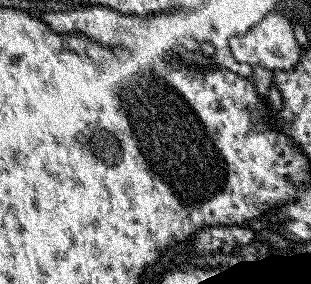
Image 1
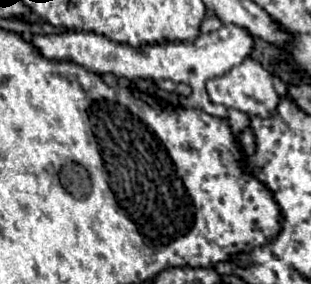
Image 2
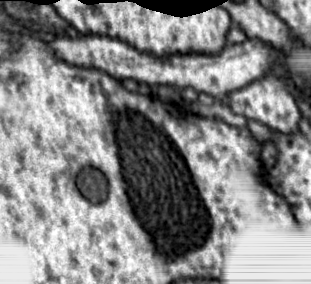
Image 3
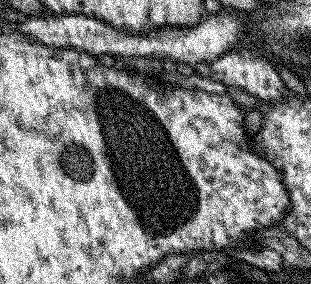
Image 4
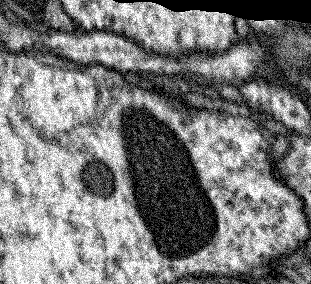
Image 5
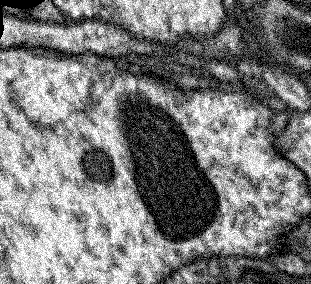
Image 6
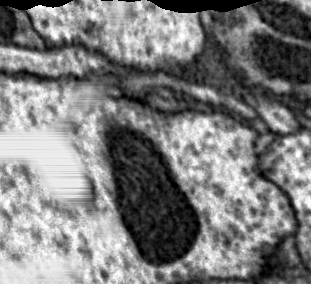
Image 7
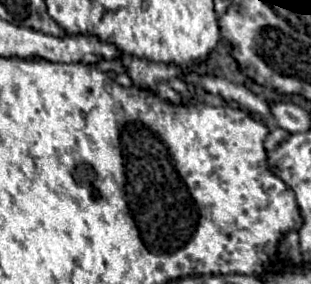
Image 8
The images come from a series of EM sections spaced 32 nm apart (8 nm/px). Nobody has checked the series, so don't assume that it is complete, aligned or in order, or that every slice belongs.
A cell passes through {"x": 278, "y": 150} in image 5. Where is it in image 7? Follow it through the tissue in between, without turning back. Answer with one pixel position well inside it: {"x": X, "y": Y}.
{"x": 265, "y": 140}

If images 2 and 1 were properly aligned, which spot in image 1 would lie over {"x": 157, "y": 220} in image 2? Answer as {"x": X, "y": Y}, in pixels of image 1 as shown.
{"x": 190, "y": 182}

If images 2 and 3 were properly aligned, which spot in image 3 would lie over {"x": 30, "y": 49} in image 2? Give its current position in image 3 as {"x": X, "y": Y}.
{"x": 53, "y": 52}

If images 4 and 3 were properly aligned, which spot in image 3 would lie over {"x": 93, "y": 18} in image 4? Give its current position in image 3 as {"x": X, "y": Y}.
{"x": 118, "y": 41}

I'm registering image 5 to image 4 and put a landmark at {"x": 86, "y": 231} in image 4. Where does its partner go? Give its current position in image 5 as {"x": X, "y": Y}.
{"x": 102, "y": 247}

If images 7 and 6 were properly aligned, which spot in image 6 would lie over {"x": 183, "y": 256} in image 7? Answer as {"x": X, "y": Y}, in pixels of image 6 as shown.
{"x": 201, "y": 234}

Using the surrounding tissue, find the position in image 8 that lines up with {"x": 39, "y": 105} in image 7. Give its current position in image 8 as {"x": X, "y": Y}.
{"x": 49, "y": 89}

